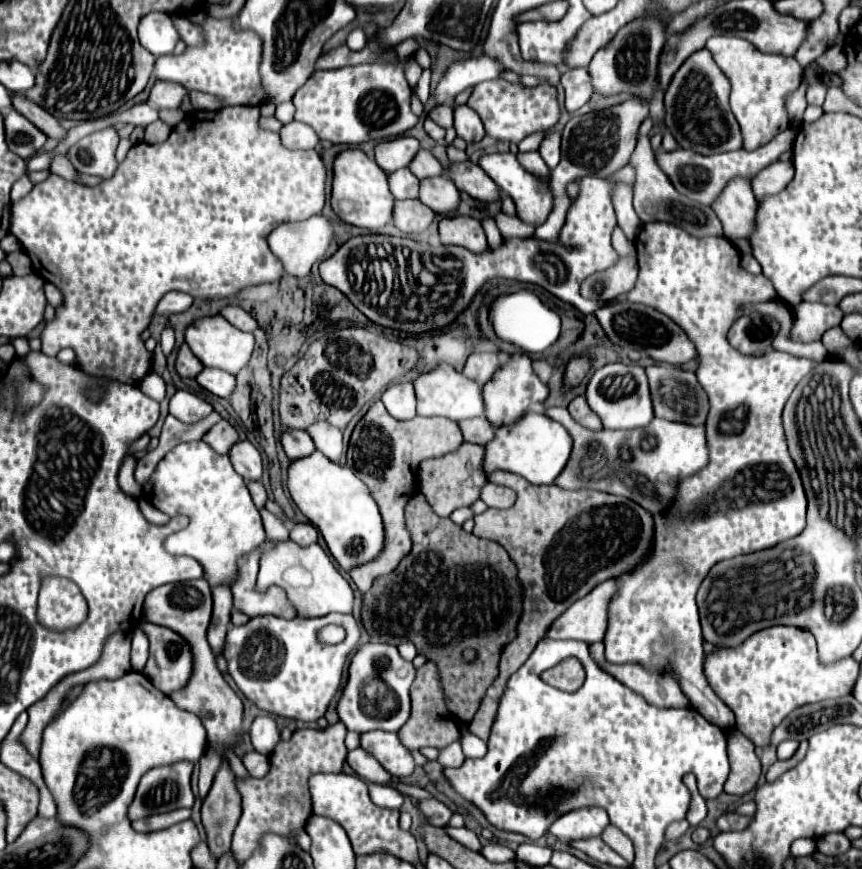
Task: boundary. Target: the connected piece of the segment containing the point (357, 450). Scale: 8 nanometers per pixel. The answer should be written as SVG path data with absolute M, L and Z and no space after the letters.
M376 401L368 413L356 425L350 447L348 447L348 461L346 465L368 485L372 497L378 501L384 525L386 525L386 549L378 559L368 565L354 567L350 571L352 581L360 589L360 593L368 593L372 583L386 573L392 573L398 563L410 553L412 539L406 527L404 507L410 501L412 493L416 491L416 473L418 465L424 459L442 457L450 451L456 451L464 443L462 429L458 423L444 419L444 417L414 417L410 421L396 421L382 401Z

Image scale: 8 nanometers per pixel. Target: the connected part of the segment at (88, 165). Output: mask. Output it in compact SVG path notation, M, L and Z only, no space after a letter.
M112 127L96 131L68 149L70 163L84 175L98 175L110 179L116 171L114 151L118 145L118 133Z

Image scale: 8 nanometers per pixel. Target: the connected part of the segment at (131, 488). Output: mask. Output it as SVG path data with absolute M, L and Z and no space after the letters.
M130 453L130 455L124 459L122 467L120 467L118 483L120 483L120 487L122 487L124 493L128 493L128 495L132 495L132 497L140 497L140 489L138 489L138 485L136 485L136 481L134 481L134 467L136 467L136 457Z

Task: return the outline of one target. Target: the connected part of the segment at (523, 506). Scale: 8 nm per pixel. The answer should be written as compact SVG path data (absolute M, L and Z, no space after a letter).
M494 471L488 475L488 481L514 489L518 499L510 509L488 509L482 515L476 515L472 533L498 541L508 555L514 557L518 577L524 585L524 611L522 621L518 623L518 637L502 651L498 679L492 683L478 713L468 723L470 733L482 741L488 741L490 737L506 681L530 657L552 621L556 621L568 605L588 595L598 583L638 567L648 557L654 541L652 515L626 497L594 489L570 491L558 485L538 487L510 471Z

